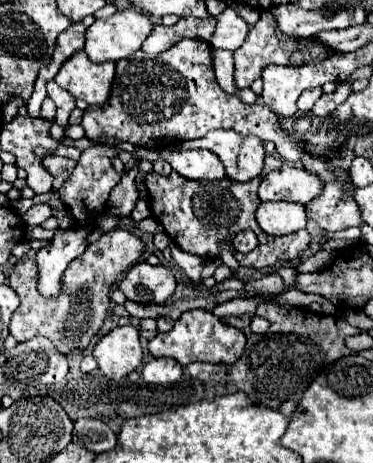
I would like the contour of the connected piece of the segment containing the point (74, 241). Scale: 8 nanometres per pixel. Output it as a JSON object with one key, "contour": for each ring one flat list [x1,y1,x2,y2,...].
{"contour":[[86,226,58,230,56,236,50,240,50,246,36,252,36,264,38,264,36,284,44,298,58,298,62,294,64,286,62,274,66,266,86,249,90,232,90,228]]}

